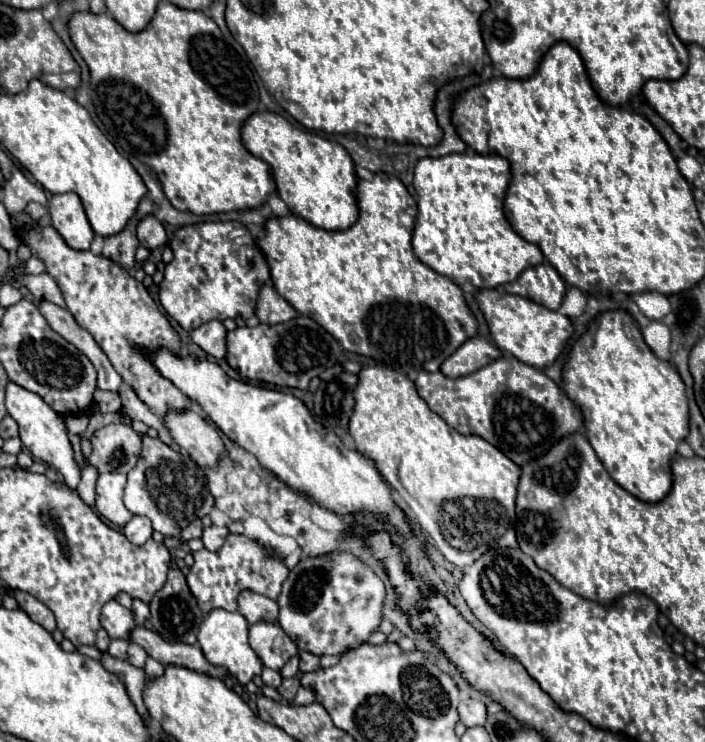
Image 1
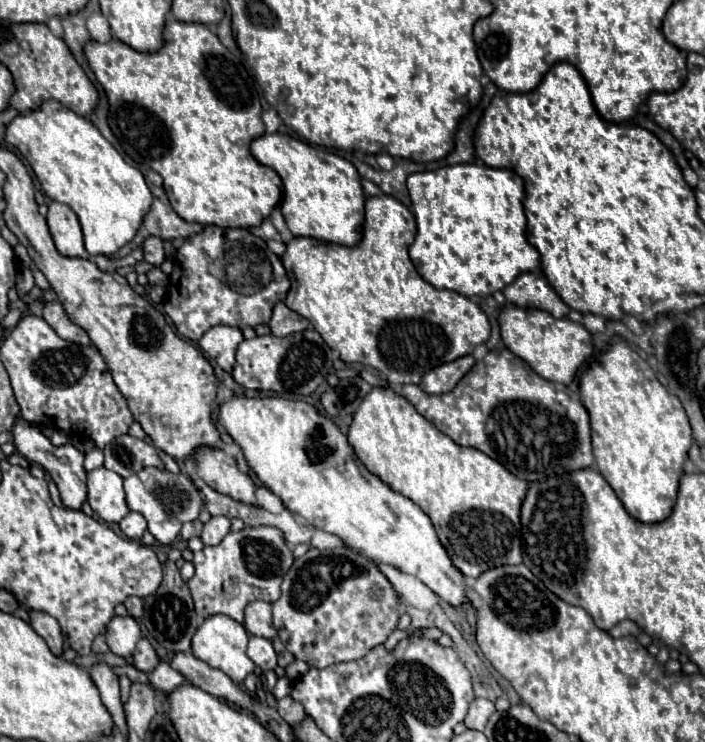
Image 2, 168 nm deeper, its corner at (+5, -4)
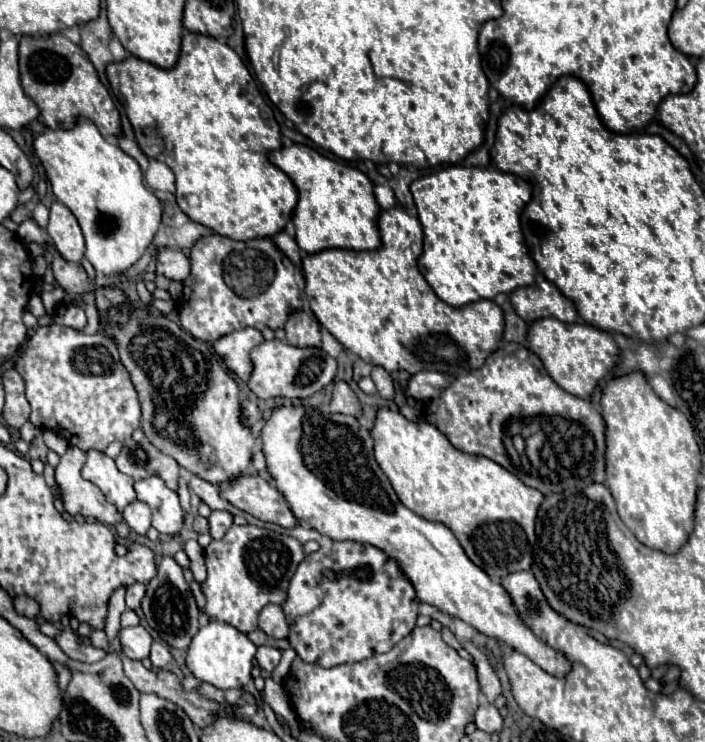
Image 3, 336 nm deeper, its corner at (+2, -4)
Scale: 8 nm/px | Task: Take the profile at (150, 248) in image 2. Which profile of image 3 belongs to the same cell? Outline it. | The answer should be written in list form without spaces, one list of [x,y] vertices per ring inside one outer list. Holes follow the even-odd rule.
[[[161,249],[157,255],[157,273],[171,281],[185,281],[191,273],[189,257],[177,249]]]

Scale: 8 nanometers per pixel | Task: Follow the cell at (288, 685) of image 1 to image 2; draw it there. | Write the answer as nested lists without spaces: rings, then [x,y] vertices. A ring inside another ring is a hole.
[[[290,695],[278,701],[278,713],[280,713],[280,717],[282,717],[284,721],[288,721],[290,725],[296,725],[296,723],[300,723],[300,721],[306,717],[304,707],[302,707],[298,701],[294,701]]]

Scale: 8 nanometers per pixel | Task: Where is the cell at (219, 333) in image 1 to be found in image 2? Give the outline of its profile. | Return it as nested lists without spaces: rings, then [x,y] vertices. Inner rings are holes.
[[[218,325],[218,327],[210,327],[202,339],[198,341],[198,347],[212,359],[216,361],[224,371],[232,371],[234,367],[234,353],[238,343],[242,341],[242,331],[238,331],[236,327],[226,327],[226,325]]]

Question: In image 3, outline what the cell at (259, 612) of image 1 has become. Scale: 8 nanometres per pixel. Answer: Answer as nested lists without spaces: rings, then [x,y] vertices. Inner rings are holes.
[[[265,605],[259,613],[259,629],[265,631],[269,637],[275,639],[287,639],[289,635],[289,625],[285,619],[285,613],[281,605]]]

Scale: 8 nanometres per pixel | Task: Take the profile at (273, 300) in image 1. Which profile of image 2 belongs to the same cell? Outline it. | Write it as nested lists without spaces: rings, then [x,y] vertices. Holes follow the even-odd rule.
[[[278,301],[274,305],[274,311],[272,311],[272,317],[268,321],[268,327],[270,331],[276,335],[276,337],[286,337],[290,333],[296,333],[296,331],[304,331],[310,327],[310,323],[300,317],[298,313],[290,311],[282,301]]]

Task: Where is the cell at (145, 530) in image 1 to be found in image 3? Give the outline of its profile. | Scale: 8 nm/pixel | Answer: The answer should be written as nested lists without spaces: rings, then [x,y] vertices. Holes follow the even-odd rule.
[[[131,501],[125,509],[123,509],[123,519],[127,521],[127,525],[139,533],[139,535],[145,535],[147,529],[151,527],[151,509],[147,503],[143,501]]]

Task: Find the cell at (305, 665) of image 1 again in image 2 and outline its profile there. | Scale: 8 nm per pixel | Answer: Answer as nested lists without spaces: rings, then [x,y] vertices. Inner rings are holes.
[[[274,637],[272,643],[274,643],[274,649],[276,649],[276,653],[278,653],[278,665],[280,665],[280,667],[290,665],[290,663],[294,661],[294,655],[290,655],[290,651],[282,645],[282,641],[280,641],[278,637]]]

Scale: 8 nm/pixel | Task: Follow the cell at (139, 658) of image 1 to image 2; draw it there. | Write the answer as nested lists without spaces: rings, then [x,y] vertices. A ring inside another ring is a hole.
[[[140,639],[138,645],[136,645],[136,651],[132,655],[132,665],[144,673],[152,671],[156,665],[160,663],[156,651],[152,649],[152,645],[146,641],[146,639]]]

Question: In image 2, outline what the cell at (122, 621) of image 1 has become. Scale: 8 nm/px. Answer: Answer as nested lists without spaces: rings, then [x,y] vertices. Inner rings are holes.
[[[114,615],[110,619],[104,635],[106,635],[106,643],[114,655],[130,657],[140,639],[140,627],[130,615],[128,617]]]

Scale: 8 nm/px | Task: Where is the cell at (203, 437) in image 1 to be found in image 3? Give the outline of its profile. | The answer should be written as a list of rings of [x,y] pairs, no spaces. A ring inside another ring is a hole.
[[[241,475],[231,481],[229,487],[221,491],[221,495],[235,505],[237,509],[281,527],[295,527],[297,517],[289,509],[285,497],[259,475]]]

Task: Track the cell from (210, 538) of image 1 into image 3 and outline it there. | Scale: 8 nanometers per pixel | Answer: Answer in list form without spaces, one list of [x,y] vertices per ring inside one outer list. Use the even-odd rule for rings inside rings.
[[[211,511],[209,527],[213,539],[221,539],[231,525],[233,525],[233,515],[229,511]]]

